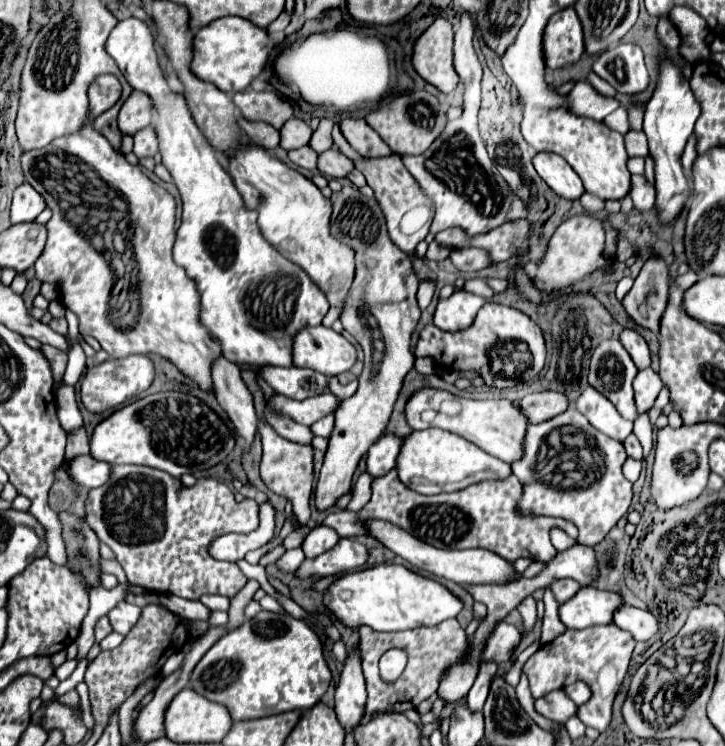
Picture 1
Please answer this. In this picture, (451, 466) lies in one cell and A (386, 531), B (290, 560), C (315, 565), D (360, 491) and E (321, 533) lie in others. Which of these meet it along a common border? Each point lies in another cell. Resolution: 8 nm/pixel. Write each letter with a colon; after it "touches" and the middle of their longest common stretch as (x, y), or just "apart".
A: apart
B: apart
C: apart
D: apart
E: apart

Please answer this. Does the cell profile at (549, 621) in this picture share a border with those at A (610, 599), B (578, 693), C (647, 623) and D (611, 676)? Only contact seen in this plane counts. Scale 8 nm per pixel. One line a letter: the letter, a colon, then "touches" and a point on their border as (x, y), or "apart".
A: touches (560, 618)
B: apart
C: apart
D: touches (554, 638)

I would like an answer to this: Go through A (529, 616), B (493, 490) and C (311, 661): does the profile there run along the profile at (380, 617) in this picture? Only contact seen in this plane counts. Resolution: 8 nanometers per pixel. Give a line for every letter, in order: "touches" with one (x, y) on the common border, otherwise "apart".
A: apart
B: apart
C: apart

